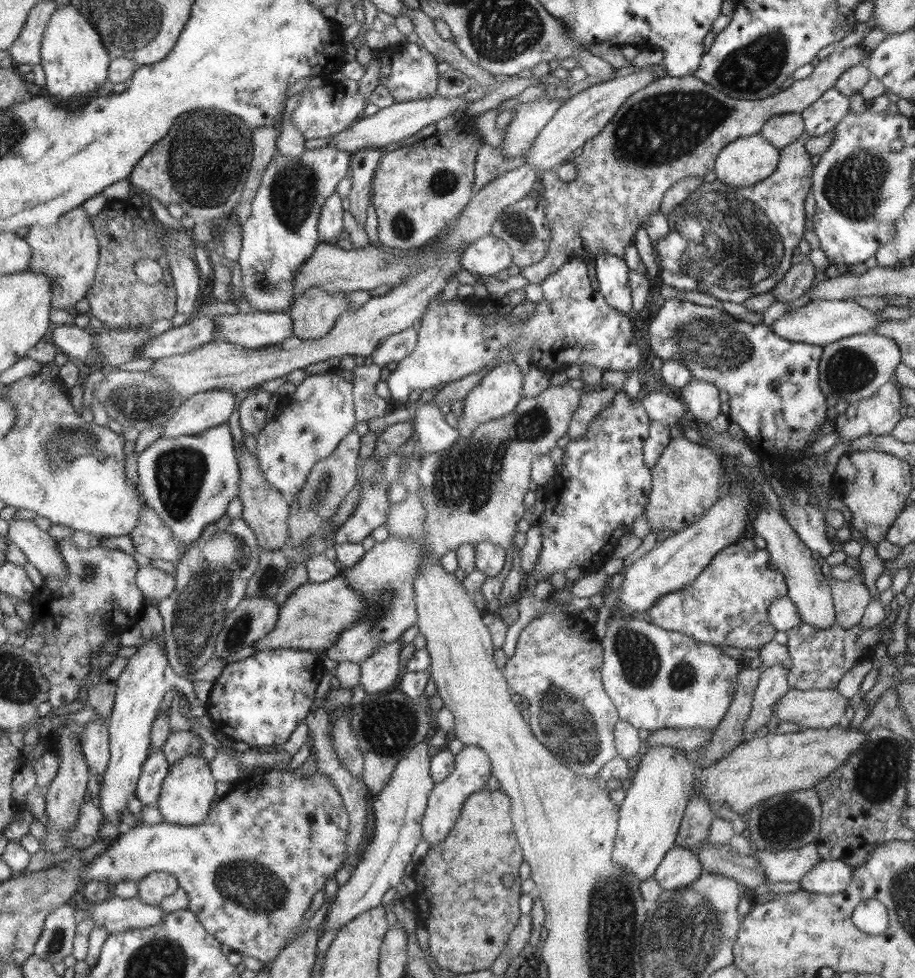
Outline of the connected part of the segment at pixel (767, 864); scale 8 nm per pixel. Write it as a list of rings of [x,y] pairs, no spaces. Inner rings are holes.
[[[814,842],[800,849],[778,852],[753,848],[750,855],[760,862],[769,883],[800,882],[814,868],[814,864],[822,860],[817,848]]]

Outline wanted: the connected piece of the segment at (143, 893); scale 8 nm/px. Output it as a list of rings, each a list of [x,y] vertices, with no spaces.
[[[168,872],[151,873],[137,884],[139,900],[150,906],[158,906],[166,896],[174,894],[179,888],[174,874]]]

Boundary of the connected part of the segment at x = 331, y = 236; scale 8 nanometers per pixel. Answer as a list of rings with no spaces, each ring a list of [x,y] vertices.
[[[335,191],[322,207],[317,237],[320,243],[335,244],[344,234],[342,199]]]

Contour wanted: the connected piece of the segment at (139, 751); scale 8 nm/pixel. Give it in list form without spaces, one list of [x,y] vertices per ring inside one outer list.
[[[152,636],[152,639],[138,647],[137,652],[128,658],[127,665],[124,667],[122,674],[115,681],[117,686],[114,706],[109,716],[109,720],[106,722],[109,730],[109,751],[110,760],[108,761],[106,772],[103,774],[101,787],[100,787],[100,807],[99,809],[103,814],[103,821],[99,830],[99,836],[102,837],[102,841],[108,841],[110,837],[114,837],[115,834],[119,834],[120,830],[120,814],[127,807],[127,803],[130,801],[136,792],[137,780],[140,778],[143,764],[149,755],[150,748],[150,733],[151,726],[154,719],[157,717],[160,703],[162,702],[163,696],[166,692],[174,692],[180,690],[182,694],[187,698],[189,704],[191,704],[190,714],[200,718],[207,714],[206,704],[200,703],[196,698],[192,681],[183,676],[177,675],[173,668],[170,666],[166,655],[165,647],[160,645],[160,641],[156,639],[156,636]]]

